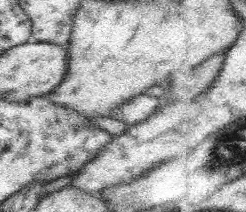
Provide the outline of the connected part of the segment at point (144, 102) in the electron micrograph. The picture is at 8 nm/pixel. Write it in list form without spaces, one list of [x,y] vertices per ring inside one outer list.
[[[138,94],[112,109],[109,117],[118,120],[128,127],[146,120],[160,106],[159,98]]]

